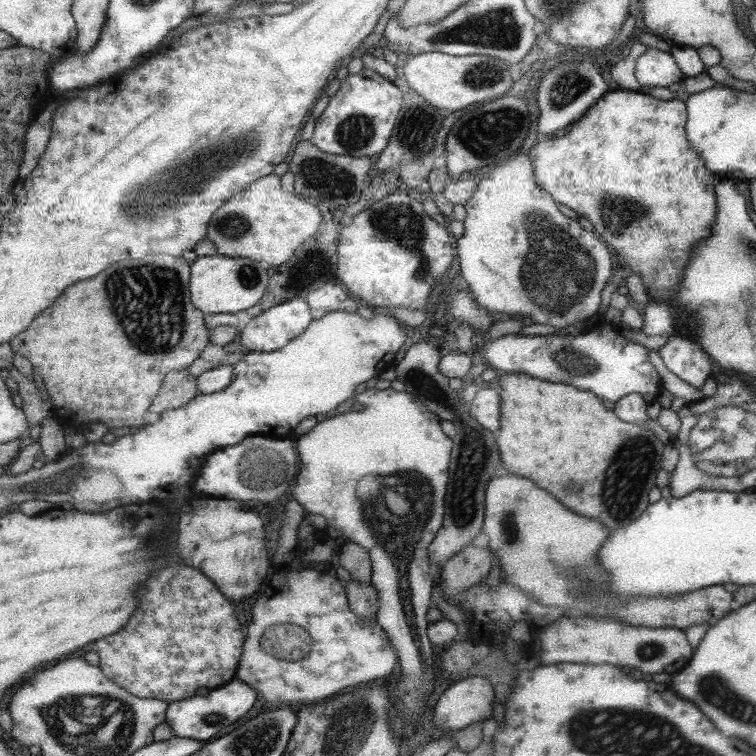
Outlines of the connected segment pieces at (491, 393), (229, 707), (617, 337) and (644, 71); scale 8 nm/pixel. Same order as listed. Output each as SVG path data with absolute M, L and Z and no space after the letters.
M479 387L468 404L468 412L483 428L489 432L495 432L499 428L500 395L494 389Z
M239 679L232 680L225 683L223 687L210 689L205 696L193 695L187 700L168 703L164 723L171 728L174 737L206 742L209 738L213 738L221 728L233 724L237 718L249 712L253 702L255 702L253 688Z
M607 322L597 324L577 336L500 336L479 344L476 348L476 358L498 373L523 373L549 383L571 384L613 403L622 396L635 393L649 404L654 402L653 396L657 398L661 390L659 376L651 368L647 350L623 337L615 325Z
M665 48L647 49L634 64L634 77L639 83L640 88L665 88L671 82L679 81L681 78L680 68L675 66L675 60L670 54L665 54Z

